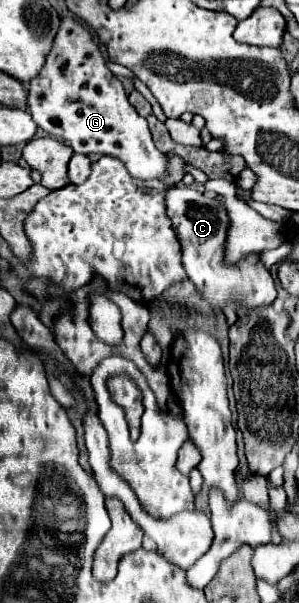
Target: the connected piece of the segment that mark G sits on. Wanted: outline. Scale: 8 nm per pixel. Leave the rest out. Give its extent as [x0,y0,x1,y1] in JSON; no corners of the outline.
[29,17,169,181]

